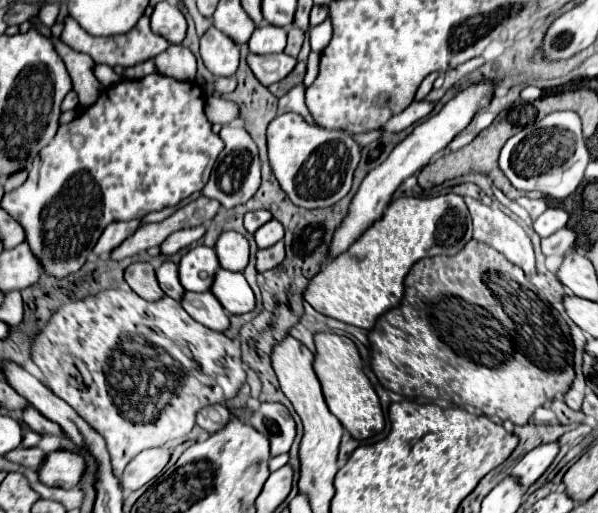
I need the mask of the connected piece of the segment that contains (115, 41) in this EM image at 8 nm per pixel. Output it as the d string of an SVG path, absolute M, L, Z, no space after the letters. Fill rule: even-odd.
M68 16L60 39L64 40L68 46L72 46L74 50L92 56L96 64L124 66L124 68L146 62L146 60L152 60L154 56L158 56L160 52L164 52L168 48L168 42L162 36L158 36L150 30L150 18L148 16L142 16L138 20L136 28L132 28L132 32L126 32L126 34L120 34L120 36L92 36L84 28L80 28L80 24L72 16Z

